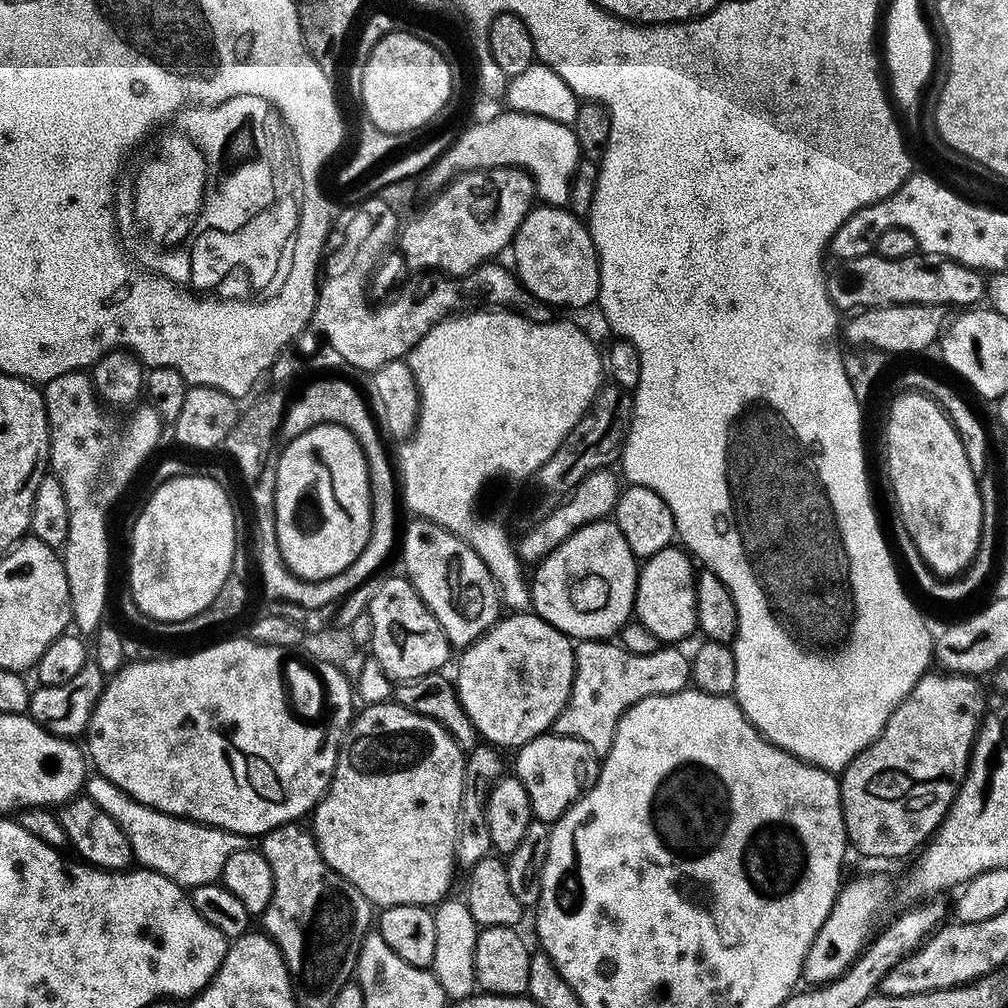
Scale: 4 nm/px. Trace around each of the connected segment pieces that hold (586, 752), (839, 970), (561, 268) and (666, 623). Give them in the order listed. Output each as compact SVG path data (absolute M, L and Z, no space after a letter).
M555 734L540 736L534 742L527 744L525 748L519 749L515 756L514 775L520 779L522 786L526 786L526 794L530 794L533 817L549 826L557 824L595 786L602 767L601 757L596 756L594 750L590 750L590 746L586 746L586 742Z
M880 876L850 880L841 887L834 910L830 910L830 918L826 918L826 926L822 926L814 946L810 946L803 975L805 981L812 983L809 985L823 986L845 976L848 969L860 959L866 945L877 931L876 919L880 916L880 907L888 900L887 882Z
M533 207L514 241L516 272L525 290L552 308L588 308L591 304L593 307L600 298L600 255L596 253L589 225L566 211L563 207Z
M671 546L662 550L653 557L645 559L640 568L640 581L636 587L636 610L635 619L654 634L654 638L665 645L676 646L687 638L691 632L697 631L696 627L696 581L698 579L697 569L692 569L694 560L687 551L679 547Z

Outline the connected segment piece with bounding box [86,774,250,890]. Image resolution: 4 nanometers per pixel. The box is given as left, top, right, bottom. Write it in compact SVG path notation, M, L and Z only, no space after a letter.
M96 774L87 781L87 799L93 800L97 806L106 810L118 826L130 838L132 855L140 860L149 872L157 872L170 878L179 888L191 890L204 888L207 884L217 883L226 870L226 862L230 857L246 850L250 846L247 836L239 836L236 832L223 832L207 824L198 824L194 820L182 820L179 816L168 816L165 812L154 810L134 798L130 798L114 782Z

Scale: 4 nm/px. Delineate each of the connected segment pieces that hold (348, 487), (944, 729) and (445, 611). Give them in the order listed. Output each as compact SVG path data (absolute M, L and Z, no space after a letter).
M323 424L302 438L291 441L284 453L278 456L276 524L277 542L280 544L282 558L298 579L318 581L332 579L342 574L366 550L366 542L370 542L372 533L372 499L370 498L370 478L366 454L350 434L342 426Z
M929 674L920 679L918 686L914 686L912 693L902 702L902 706L898 706L898 710L890 718L886 730L882 730L882 734L878 739L866 751L858 754L858 758L854 758L851 766L839 777L842 810L844 811L844 821L846 822L846 830L848 831L848 843L855 851L857 848L862 855L869 856L872 860L900 860L903 856L910 855L912 848L916 848L915 850L923 849L940 828L942 812L936 809L936 792L932 789L936 784L936 780L928 773L927 766L923 764L924 756L920 752L940 752L940 780L944 784L953 784L953 789L958 790L964 784L964 777L968 774L968 763L972 760L972 748L976 744L976 738L982 727L982 721L986 716L984 692L980 689L981 681L971 676L937 675Z
M416 518L411 522L413 524L409 528L407 525L402 536L403 571L434 618L438 618L453 649L468 648L483 638L495 624L500 623L500 589L496 587L490 570L486 570L486 562L474 554L467 542L428 520Z

